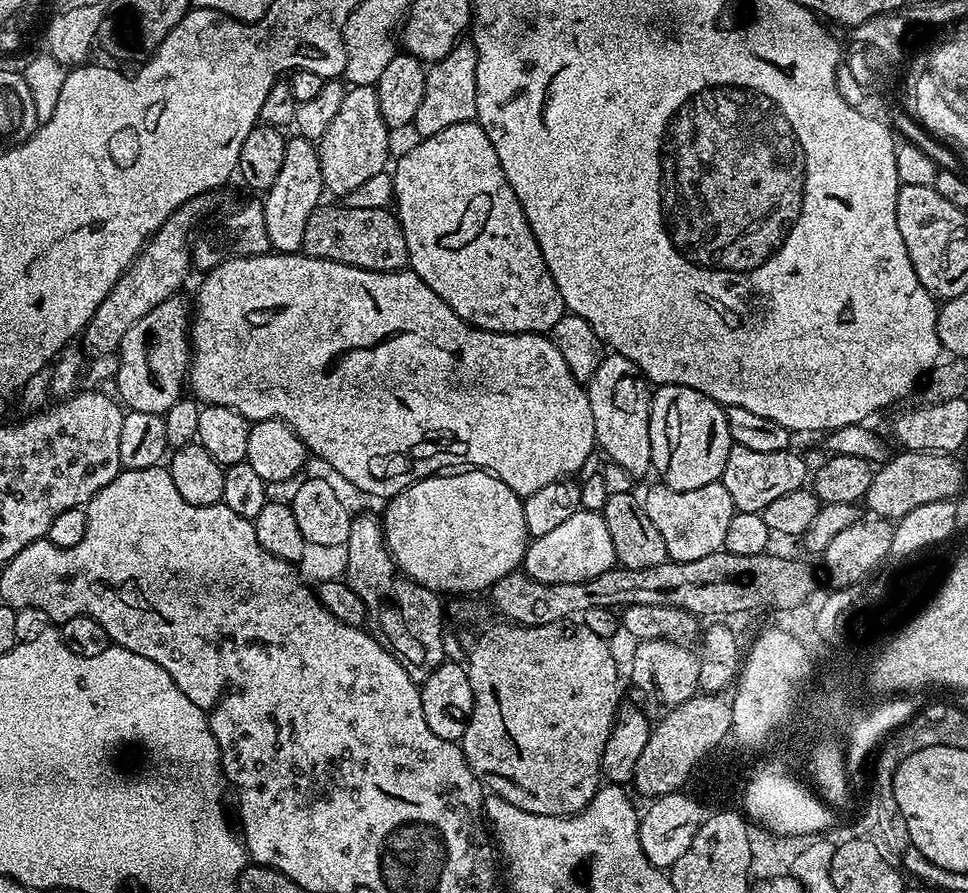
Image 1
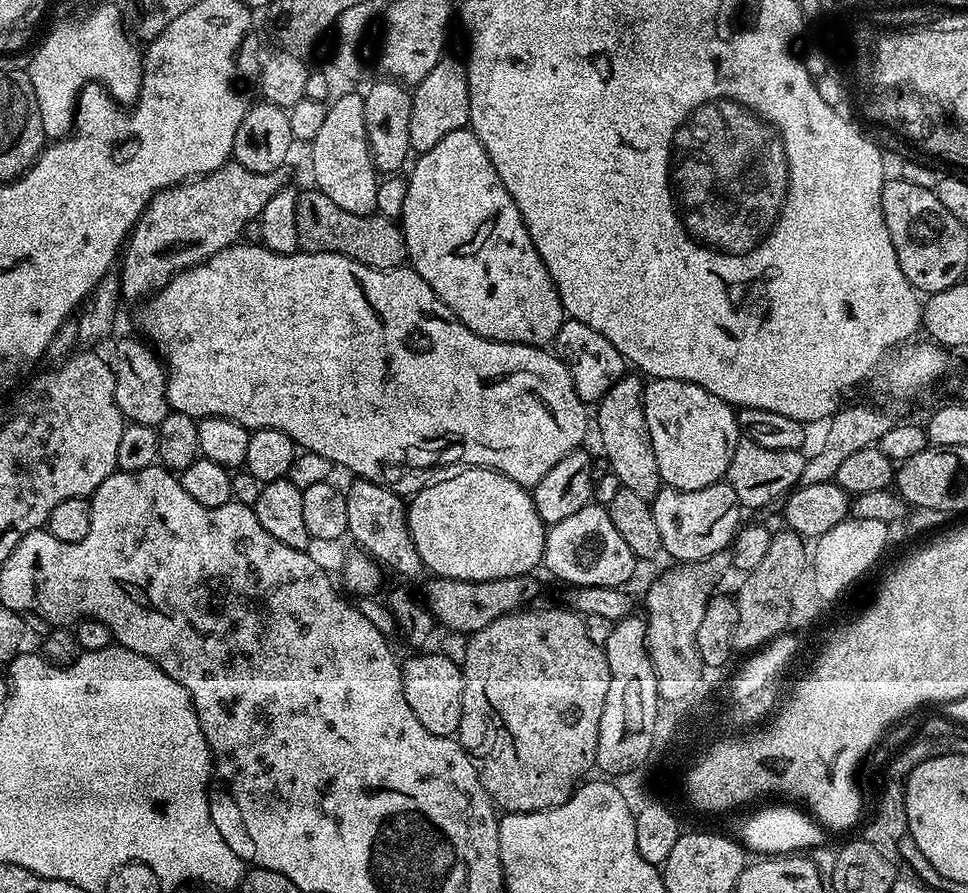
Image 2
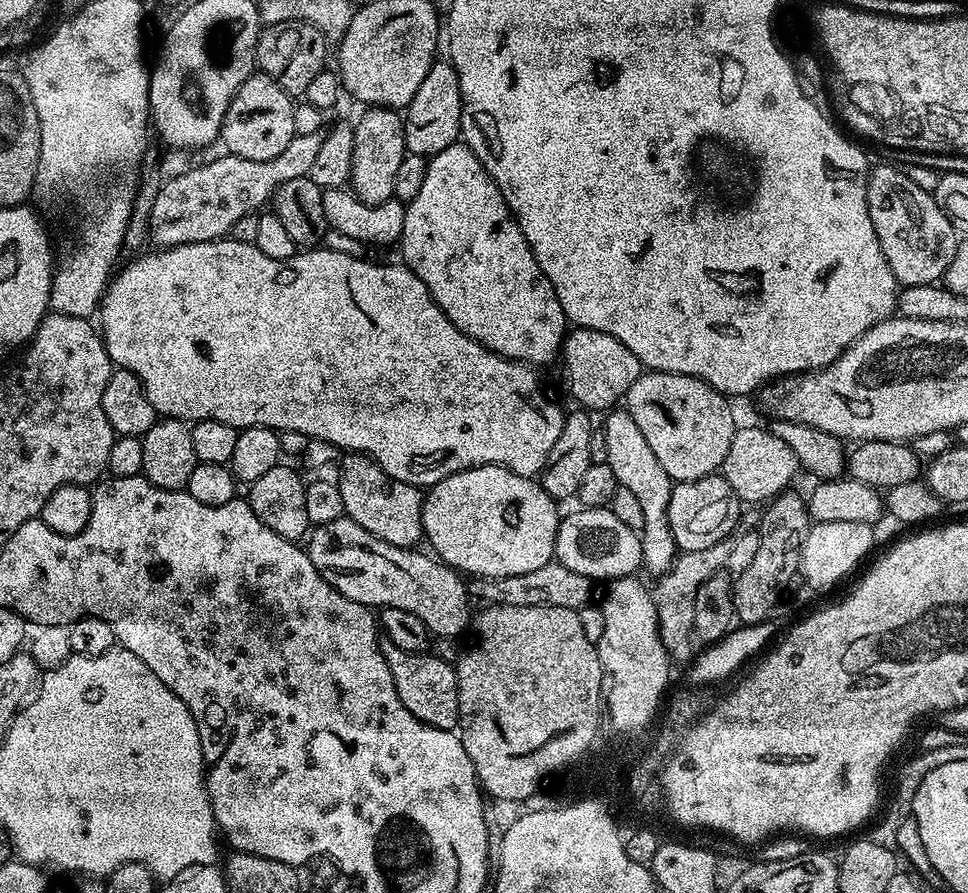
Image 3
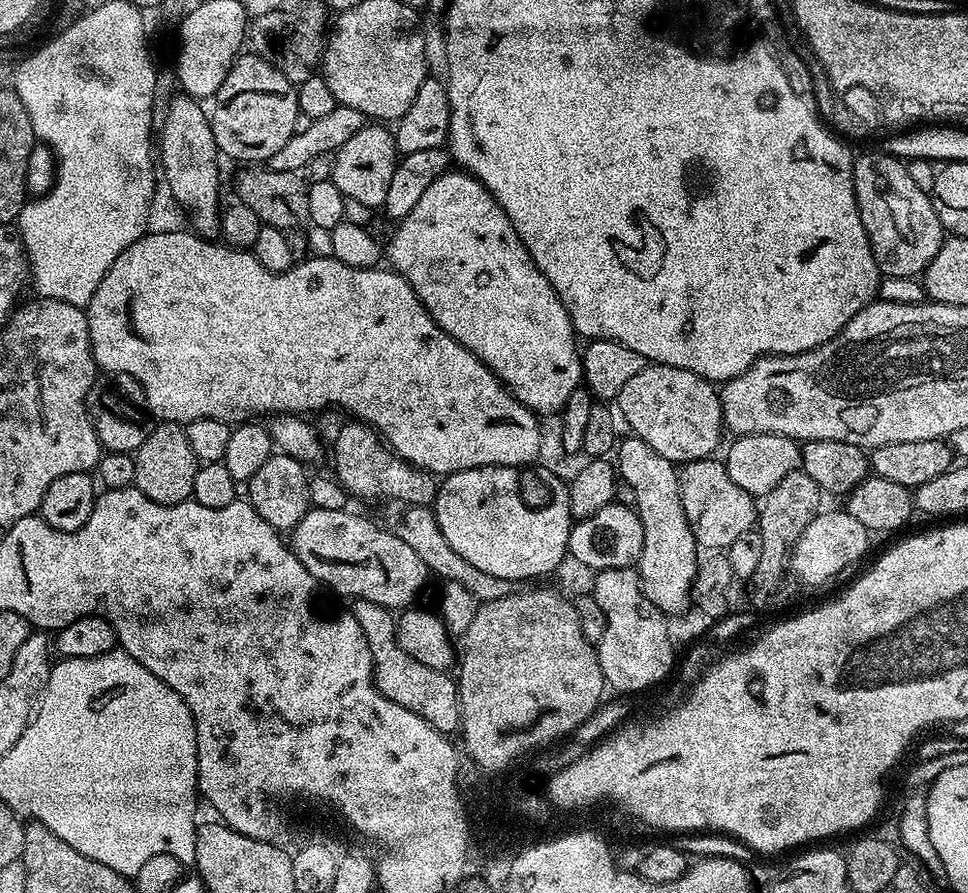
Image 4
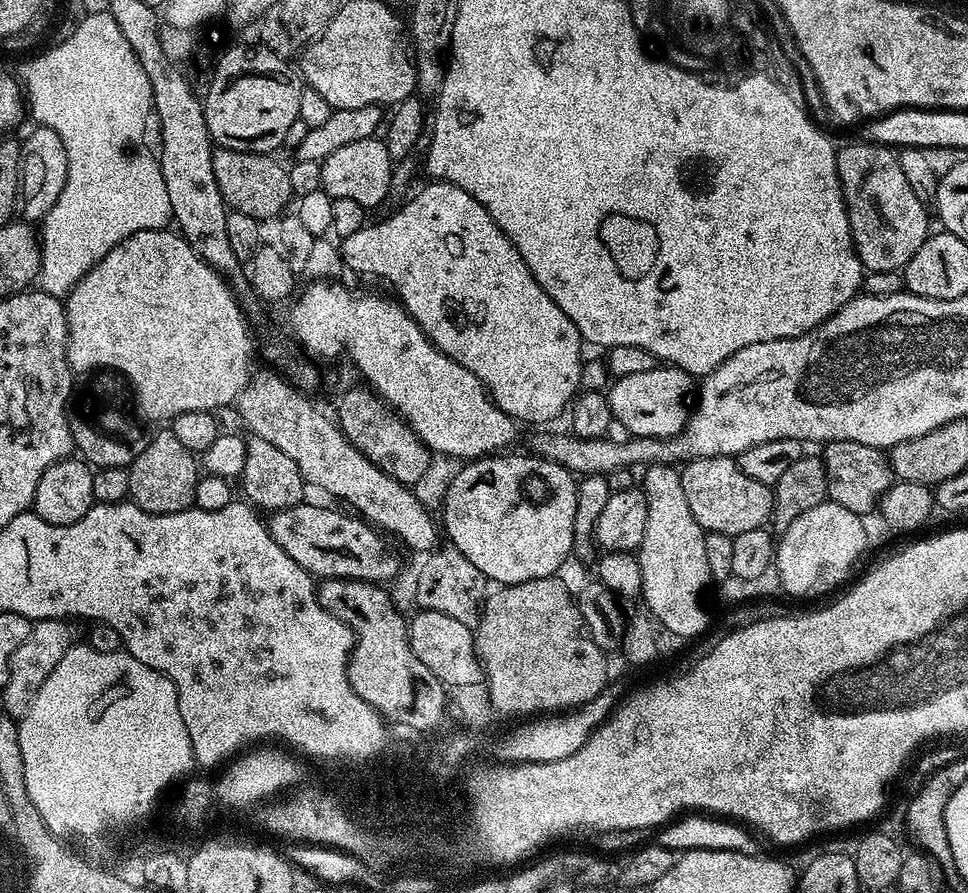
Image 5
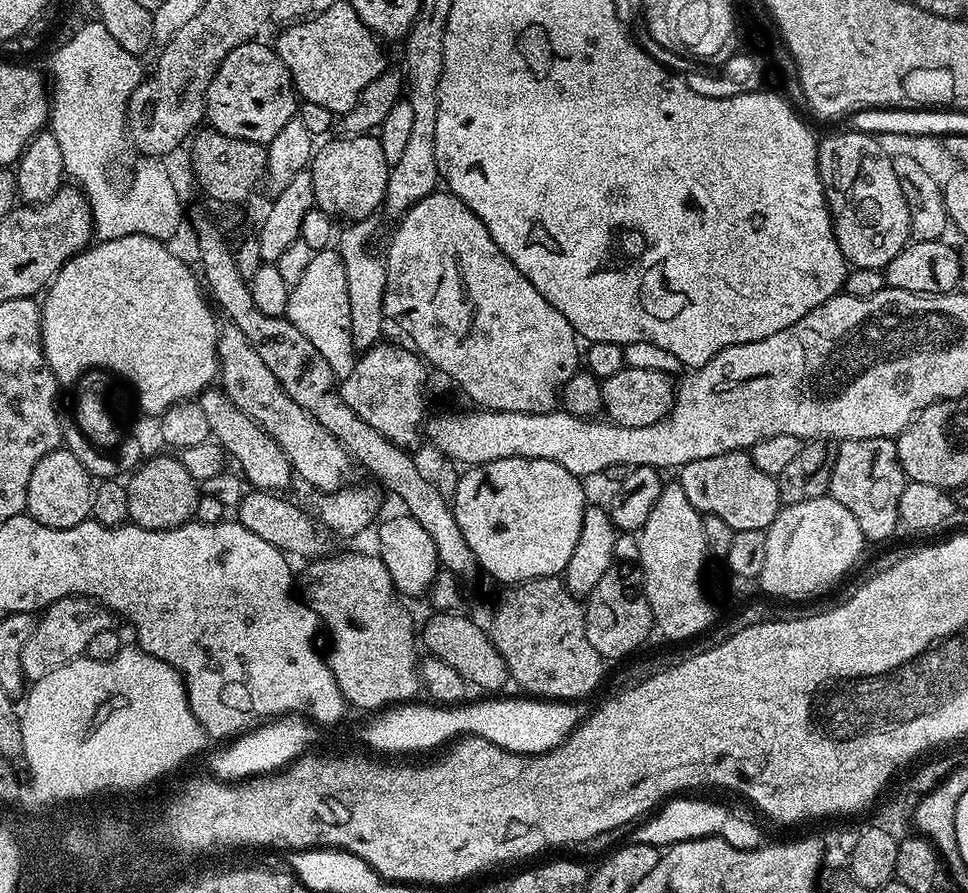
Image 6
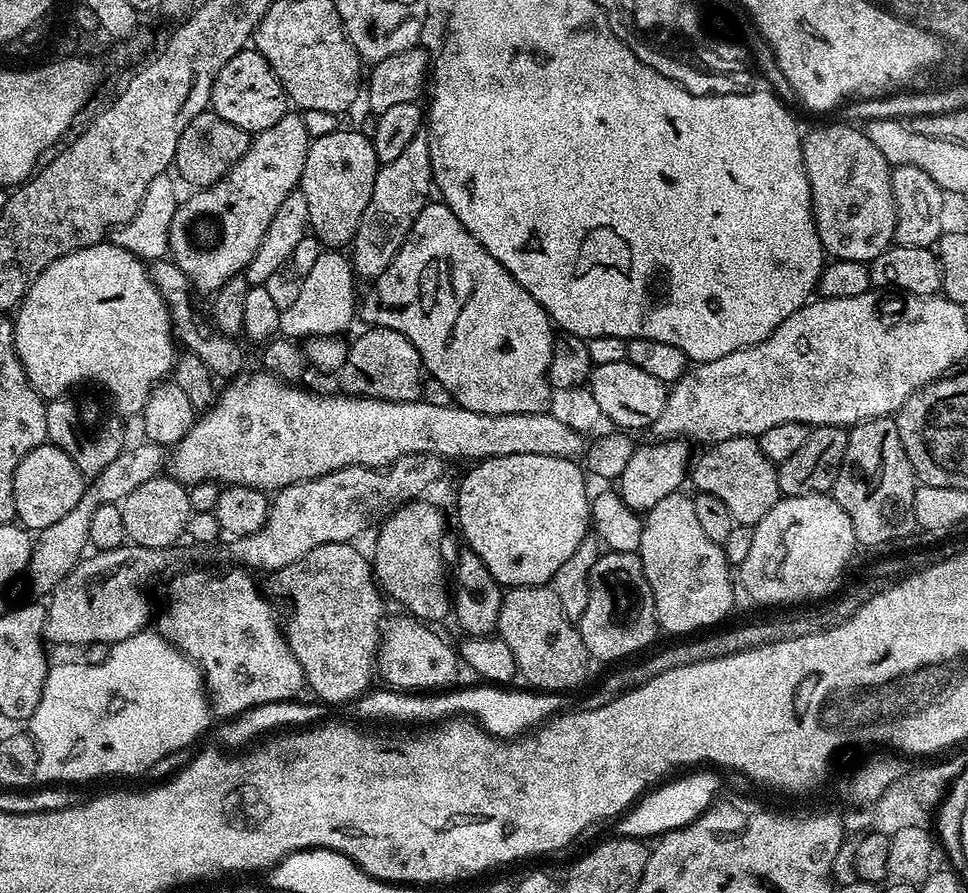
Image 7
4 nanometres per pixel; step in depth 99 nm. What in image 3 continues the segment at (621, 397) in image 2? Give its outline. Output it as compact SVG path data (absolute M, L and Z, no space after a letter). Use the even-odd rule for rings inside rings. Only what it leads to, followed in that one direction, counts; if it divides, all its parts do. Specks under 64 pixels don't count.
M612 410L603 417L602 433L606 440L607 459L610 470L614 470L617 485L632 491L638 498L644 519L644 530L640 533L642 542L643 567L653 572L653 577L659 578L671 570L675 562L678 549L674 542L674 534L668 525L668 511L670 510L670 494L674 481L662 465L658 462L654 450L646 443L642 430L630 418L627 410Z

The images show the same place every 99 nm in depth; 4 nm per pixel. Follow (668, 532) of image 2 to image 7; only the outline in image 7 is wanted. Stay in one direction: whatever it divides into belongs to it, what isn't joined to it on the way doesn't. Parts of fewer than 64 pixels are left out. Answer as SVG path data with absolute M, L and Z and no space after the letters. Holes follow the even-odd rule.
M750 436L730 438L705 447L690 468L690 484L696 492L714 494L730 510L736 524L754 526L781 499L777 465L762 454L759 439Z

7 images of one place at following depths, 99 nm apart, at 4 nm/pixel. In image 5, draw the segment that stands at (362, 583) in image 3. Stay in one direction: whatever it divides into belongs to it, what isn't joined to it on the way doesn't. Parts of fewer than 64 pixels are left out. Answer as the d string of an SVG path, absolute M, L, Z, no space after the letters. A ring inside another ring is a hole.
M301 502L293 508L271 513L266 523L274 542L278 542L278 546L282 546L282 550L286 550L309 576L324 580L365 580L384 586L389 583L387 580L399 574L399 558L367 520L356 514L347 516L344 512L308 503Z

